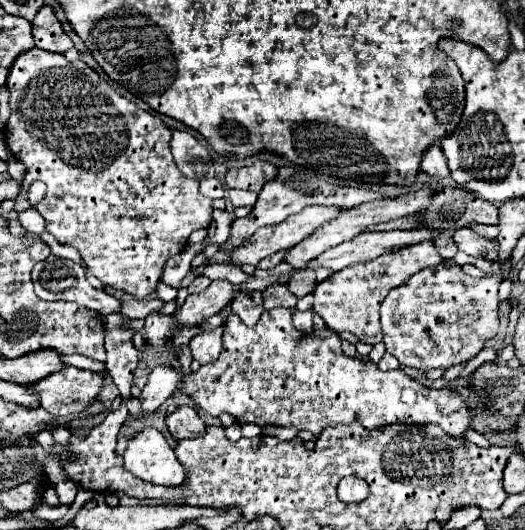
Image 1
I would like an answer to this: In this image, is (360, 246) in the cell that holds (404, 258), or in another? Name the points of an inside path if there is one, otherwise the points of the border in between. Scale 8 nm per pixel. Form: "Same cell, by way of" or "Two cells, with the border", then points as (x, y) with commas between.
Two cells, with the border (333, 272), (342, 271), (345, 267), (352, 264), (372, 261), (373, 259), (378, 259), (381, 255), (386, 255), (403, 247), (430, 240)

